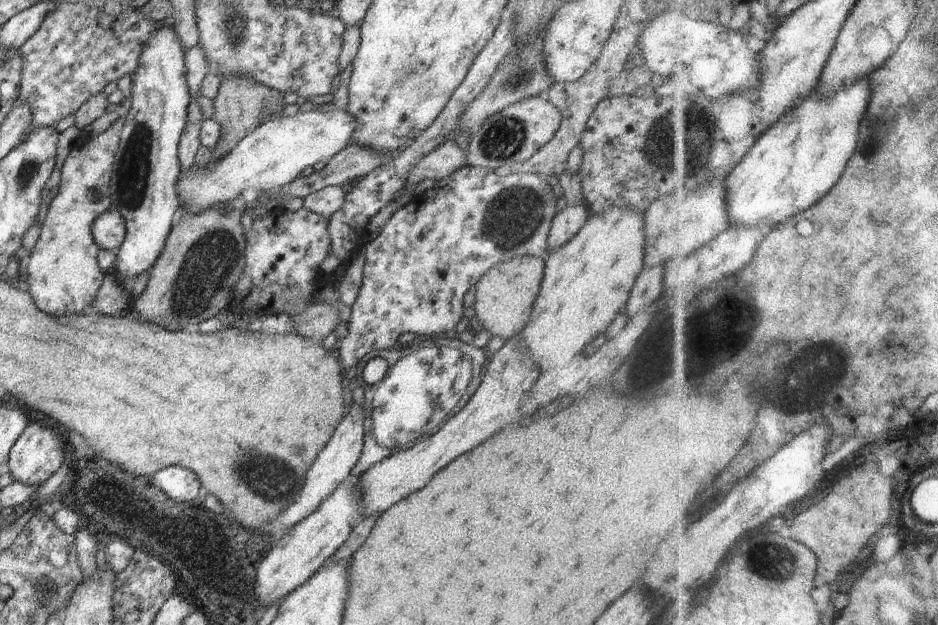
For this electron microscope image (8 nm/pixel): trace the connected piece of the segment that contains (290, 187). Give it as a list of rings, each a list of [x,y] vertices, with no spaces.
[[[348,144],[326,162],[324,168],[309,176],[299,176],[280,190],[289,197],[303,199],[310,193],[329,186],[346,186],[378,168],[392,153],[377,153],[372,149]]]

